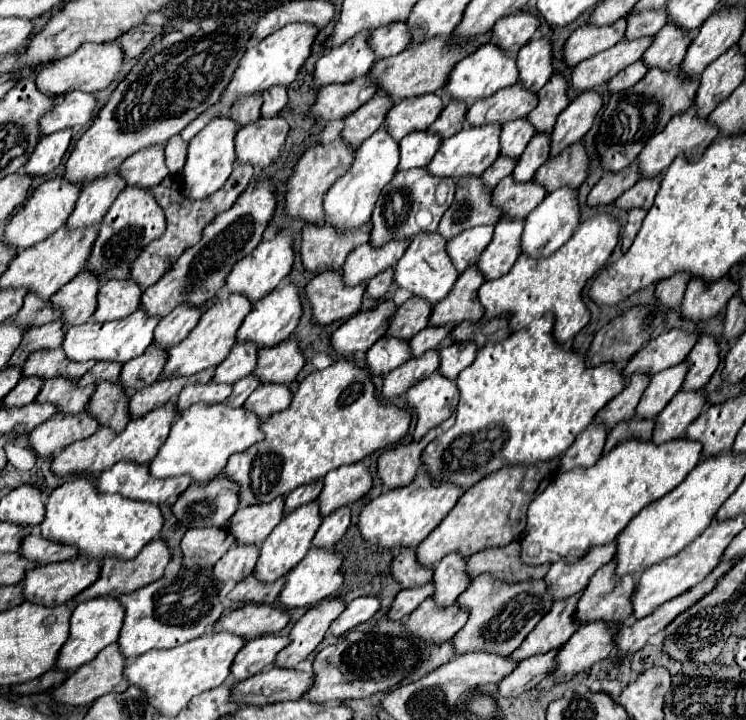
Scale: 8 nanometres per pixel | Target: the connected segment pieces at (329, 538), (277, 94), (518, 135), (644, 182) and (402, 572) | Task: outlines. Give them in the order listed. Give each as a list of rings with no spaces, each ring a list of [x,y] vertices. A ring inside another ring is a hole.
[[[345,505],[345,507],[339,507],[337,511],[333,511],[331,515],[327,515],[313,539],[313,545],[315,547],[333,547],[341,537],[343,533],[347,531],[347,527],[351,525],[351,509]]]
[[[271,87],[263,93],[261,115],[279,115],[279,111],[287,105],[287,87]]]
[[[513,119],[509,123],[503,123],[501,153],[517,159],[525,151],[527,143],[533,135],[535,135],[535,127],[529,125],[527,119]]]
[[[657,175],[657,179],[639,179],[615,201],[615,205],[621,209],[633,209],[633,207],[649,209],[653,205],[659,187],[661,187],[661,175]]]
[[[403,547],[395,559],[393,559],[393,577],[401,583],[403,589],[419,587],[421,583],[427,583],[433,579],[435,567],[425,567],[417,563],[417,555],[413,547]]]

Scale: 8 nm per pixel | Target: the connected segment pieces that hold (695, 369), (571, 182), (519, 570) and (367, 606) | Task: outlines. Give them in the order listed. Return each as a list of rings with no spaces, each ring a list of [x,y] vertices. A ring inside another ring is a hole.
[[[703,335],[697,345],[693,347],[693,351],[687,357],[689,363],[689,373],[685,377],[683,383],[683,391],[695,391],[701,389],[711,375],[715,373],[715,369],[719,367],[719,345],[715,337]]]
[[[583,141],[573,143],[561,155],[549,157],[547,163],[535,173],[533,181],[541,183],[547,191],[555,191],[557,187],[579,187],[589,175],[589,155],[585,151]]]
[[[513,539],[505,547],[489,547],[469,557],[467,569],[473,577],[489,571],[505,581],[527,581],[543,579],[549,571],[549,563],[531,567],[521,561],[521,539]]]
[[[365,595],[365,597],[357,597],[355,601],[351,601],[347,605],[347,609],[335,619],[335,623],[329,627],[329,631],[333,635],[343,635],[345,631],[353,629],[355,625],[371,619],[381,607],[381,599],[379,595]]]

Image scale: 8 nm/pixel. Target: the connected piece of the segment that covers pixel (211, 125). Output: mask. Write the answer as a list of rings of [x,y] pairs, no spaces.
[[[215,117],[211,119],[191,141],[189,141],[189,155],[183,169],[183,181],[185,181],[185,195],[189,199],[203,199],[211,193],[219,191],[225,181],[229,179],[233,165],[235,165],[235,147],[233,139],[239,131],[239,125],[231,117]]]

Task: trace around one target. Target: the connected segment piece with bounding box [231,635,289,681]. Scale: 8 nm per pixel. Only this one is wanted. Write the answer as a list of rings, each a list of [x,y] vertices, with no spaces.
[[[263,635],[263,637],[247,641],[247,645],[237,653],[233,661],[231,675],[237,681],[243,681],[251,675],[261,673],[263,669],[275,663],[277,653],[287,645],[289,645],[287,635]]]

